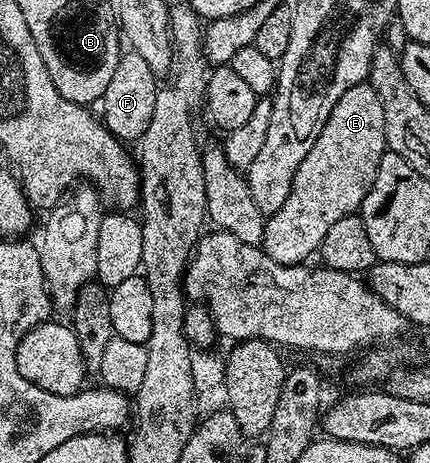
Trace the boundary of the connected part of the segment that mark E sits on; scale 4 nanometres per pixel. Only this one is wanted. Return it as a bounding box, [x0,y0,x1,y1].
[266,83,386,265]

